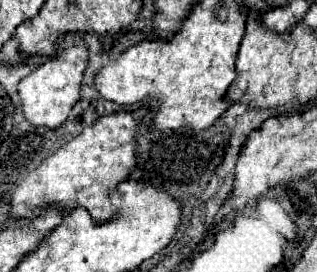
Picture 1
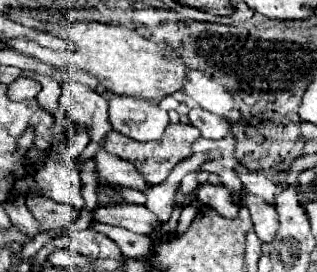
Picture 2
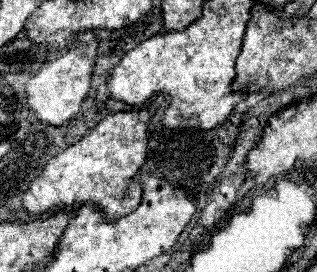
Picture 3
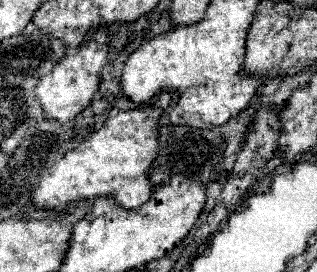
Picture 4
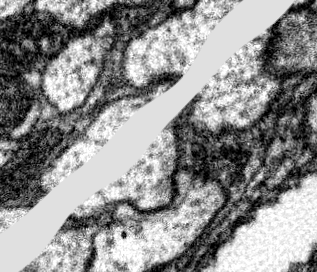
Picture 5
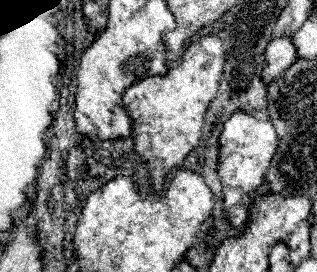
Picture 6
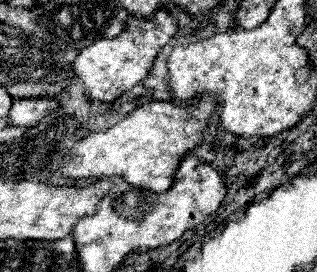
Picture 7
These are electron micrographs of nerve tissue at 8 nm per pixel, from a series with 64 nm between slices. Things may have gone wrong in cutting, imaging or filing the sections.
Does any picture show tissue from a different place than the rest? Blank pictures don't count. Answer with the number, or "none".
2

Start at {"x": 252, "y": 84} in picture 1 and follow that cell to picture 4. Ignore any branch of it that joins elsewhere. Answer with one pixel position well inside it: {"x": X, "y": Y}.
{"x": 283, "y": 41}

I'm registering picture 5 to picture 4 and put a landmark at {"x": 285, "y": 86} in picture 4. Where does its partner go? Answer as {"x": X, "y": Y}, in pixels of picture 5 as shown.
{"x": 293, "y": 95}

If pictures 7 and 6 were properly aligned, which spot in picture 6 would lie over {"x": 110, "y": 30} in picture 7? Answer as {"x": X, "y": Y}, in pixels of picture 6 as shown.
{"x": 266, "y": 181}

